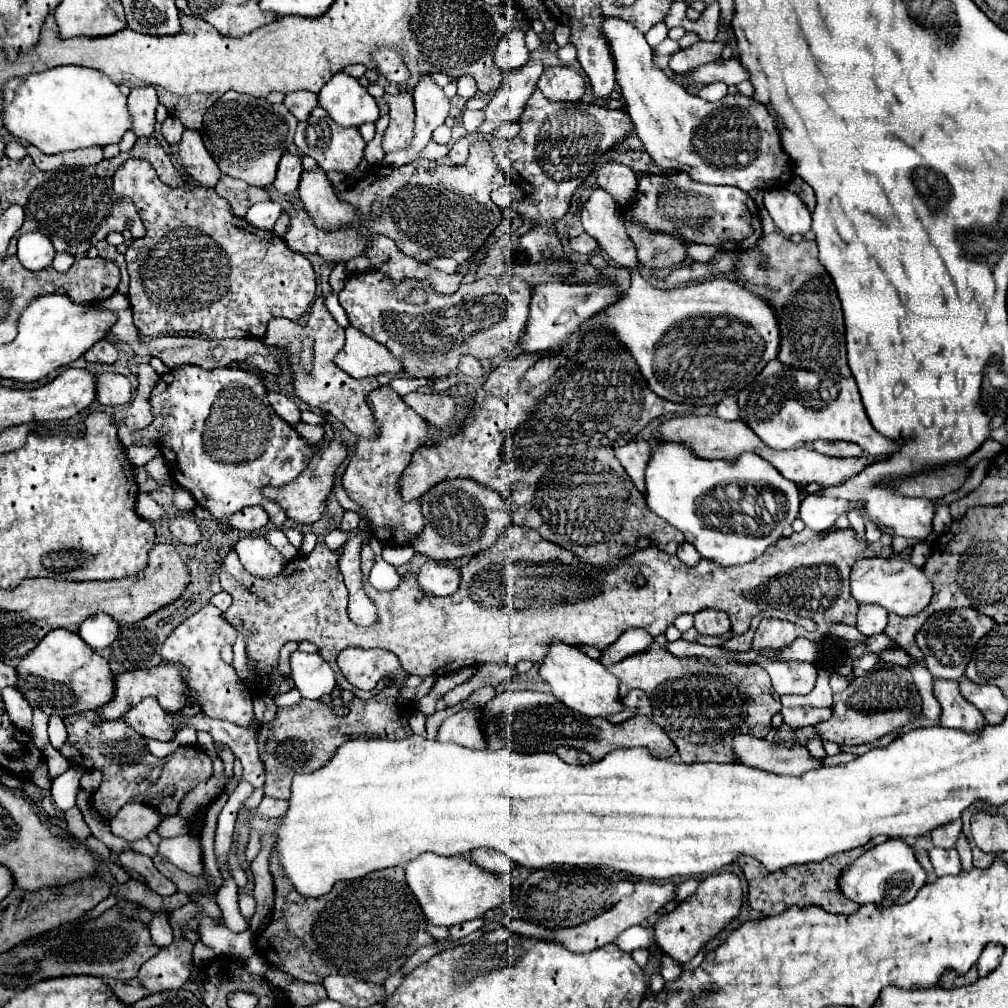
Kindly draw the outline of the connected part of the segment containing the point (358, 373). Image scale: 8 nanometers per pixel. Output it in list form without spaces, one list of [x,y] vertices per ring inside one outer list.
[[[354,327],[346,329],[346,345],[334,357],[334,363],[350,377],[376,377],[380,373],[398,373],[402,365],[390,355],[386,347],[366,337]]]

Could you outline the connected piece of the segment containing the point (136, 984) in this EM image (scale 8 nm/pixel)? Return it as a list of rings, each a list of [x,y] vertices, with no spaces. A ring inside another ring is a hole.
[[[104,979],[104,981],[110,985],[110,989],[118,995],[118,999],[120,999],[122,1003],[136,1003],[136,1001],[140,1001],[144,995],[146,995],[146,997],[150,995],[150,991],[144,989],[138,979],[128,979],[128,981]]]

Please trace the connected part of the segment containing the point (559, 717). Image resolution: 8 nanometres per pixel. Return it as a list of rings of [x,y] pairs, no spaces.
[[[516,691],[496,695],[482,711],[482,727],[486,733],[488,749],[512,749],[518,753],[556,751],[558,747],[576,747],[590,753],[594,761],[620,747],[646,747],[662,759],[670,759],[676,753],[676,745],[654,725],[650,717],[632,717],[620,725],[602,717],[582,717],[572,709],[566,709],[552,693],[540,691]]]

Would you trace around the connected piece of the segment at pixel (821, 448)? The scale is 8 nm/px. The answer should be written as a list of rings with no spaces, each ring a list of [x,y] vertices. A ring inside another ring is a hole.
[[[814,441],[814,449],[818,453],[830,455],[830,457],[862,457],[862,449],[848,441]]]

